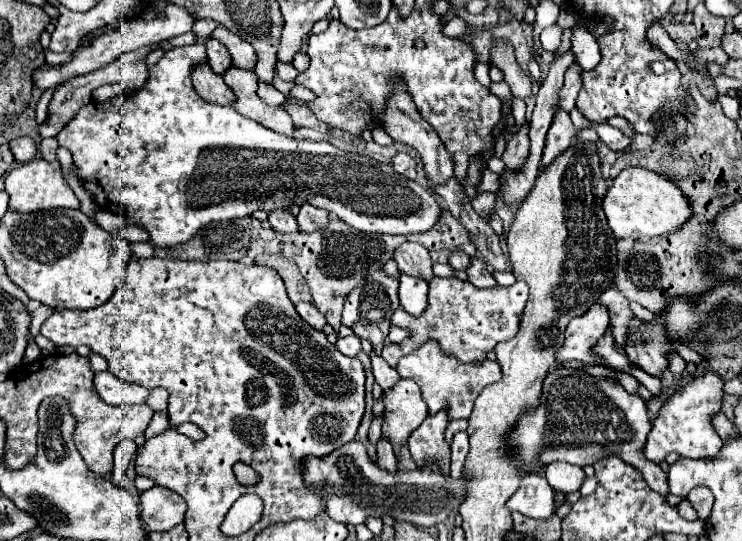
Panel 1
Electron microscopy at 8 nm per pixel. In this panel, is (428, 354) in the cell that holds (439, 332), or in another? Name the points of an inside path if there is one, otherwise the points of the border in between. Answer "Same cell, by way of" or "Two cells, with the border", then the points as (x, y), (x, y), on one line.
Two cells, with the border (395, 367), (404, 356), (415, 352), (429, 341), (438, 343), (440, 350), (446, 356), (451, 356), (462, 364), (480, 363), (487, 358)

